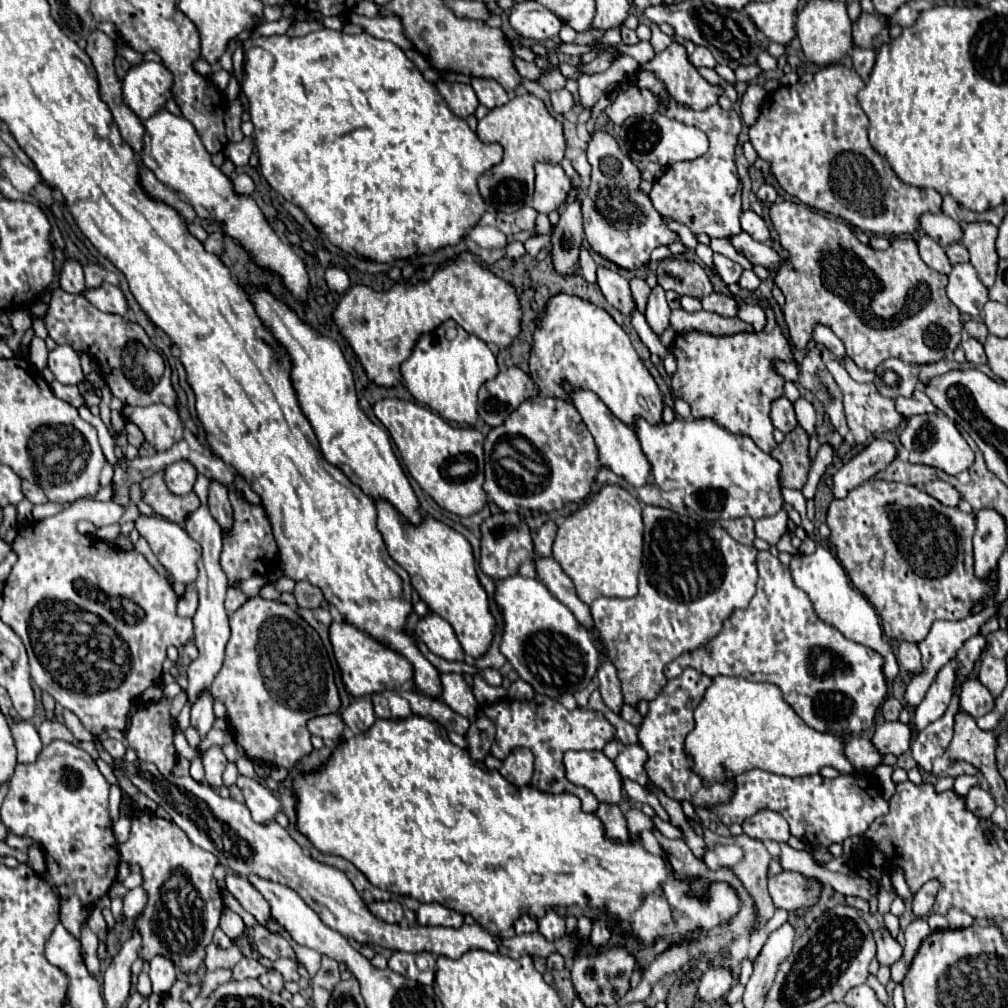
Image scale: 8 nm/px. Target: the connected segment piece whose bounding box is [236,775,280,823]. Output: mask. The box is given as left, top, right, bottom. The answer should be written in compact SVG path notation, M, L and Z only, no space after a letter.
M238 775L236 785L242 789L244 793L244 801L246 807L252 813L252 819L256 823L264 823L274 819L274 815L280 811L280 801L272 795L270 789L266 789L260 781L254 781L250 777Z

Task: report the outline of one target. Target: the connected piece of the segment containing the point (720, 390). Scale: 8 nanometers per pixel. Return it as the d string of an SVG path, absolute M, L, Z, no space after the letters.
M758 303L768 317L760 333L738 333L730 337L714 337L708 333L678 333L674 339L674 355L678 371L672 375L672 395L684 399L692 407L692 417L712 417L720 427L749 436L766 453L776 447L772 437L772 421L768 417L770 403L782 395L784 379L772 369L772 359L794 361L792 347L782 335L774 311Z

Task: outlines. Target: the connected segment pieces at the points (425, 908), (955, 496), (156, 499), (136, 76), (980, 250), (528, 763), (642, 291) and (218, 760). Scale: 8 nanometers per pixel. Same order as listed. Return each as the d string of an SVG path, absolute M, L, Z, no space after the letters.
M422 903L416 911L416 921L420 925L442 925L442 927L460 927L464 917L452 909L446 909L440 903Z
M934 479L934 481L930 481L930 483L924 485L924 491L926 491L928 495L932 495L934 499L938 499L940 503L948 505L948 507L956 507L956 505L962 501L960 491L956 491L956 487L950 485L950 483L946 483L946 481Z
M156 473L152 475L150 479L146 479L144 483L140 483L142 491L144 491L144 501L148 505L152 505L152 509L162 515L164 519L168 521L174 521L174 523L184 523L184 519L196 511L196 507L200 505L196 493L188 493L184 497L178 497L178 495L172 495L164 481L162 481L162 473Z
M154 61L130 67L124 77L124 101L140 117L150 119L172 99L172 73Z
M962 223L962 245L970 251L970 263L986 287L992 287L996 281L1000 261L994 247L996 235L998 229L990 223Z
M522 747L514 749L502 761L500 773L514 787L526 787L526 785L530 785L530 779L532 779L532 773L534 773L534 755L532 755L532 751L530 749L522 749Z
M632 279L630 281L630 289L632 289L632 295L636 299L638 309L644 313L644 307L646 307L648 295L652 293L652 289L648 287L648 283L644 279Z
M218 745L210 747L210 749L204 753L202 763L204 763L204 771L206 771L206 781L208 781L208 785L220 787L220 785L222 785L222 773L224 773L224 769L226 769L226 765L228 765L228 759L224 757L222 747L218 747Z

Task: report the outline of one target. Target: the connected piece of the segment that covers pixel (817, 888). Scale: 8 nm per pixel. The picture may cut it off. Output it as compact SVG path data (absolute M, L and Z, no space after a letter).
M782 871L768 879L768 893L776 909L786 909L790 915L802 917L812 909L822 895L822 881L804 877L798 871Z

